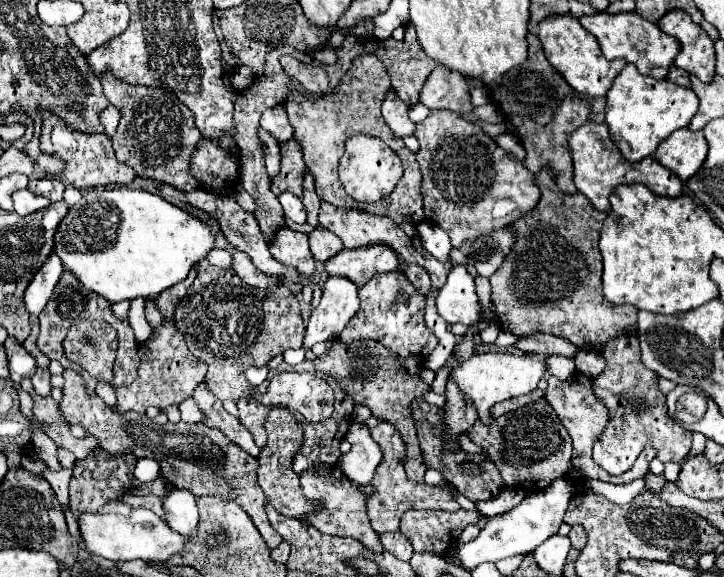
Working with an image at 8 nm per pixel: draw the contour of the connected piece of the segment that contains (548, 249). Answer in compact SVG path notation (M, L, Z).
M542 170L540 174L536 174L536 184L542 190L542 198L532 212L512 224L518 236L516 246L504 260L500 270L490 276L492 302L496 306L500 328L516 336L530 336L536 332L554 334L570 340L580 348L602 352L608 340L636 334L638 314L638 308L626 304L610 304L602 294L602 254L598 248L598 236L606 214L596 210L580 192L576 192L574 196L562 194L556 188L552 170Z

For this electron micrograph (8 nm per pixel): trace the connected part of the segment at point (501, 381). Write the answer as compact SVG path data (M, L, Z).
M484 354L484 356L474 356L474 358L462 362L458 368L454 368L448 376L448 382L452 380L460 388L460 394L476 410L478 422L490 426L494 420L494 416L490 412L494 404L498 404L506 398L530 394L532 390L536 390L538 380L544 374L546 374L546 364L544 364L544 356L540 356L540 354L526 354L526 356Z

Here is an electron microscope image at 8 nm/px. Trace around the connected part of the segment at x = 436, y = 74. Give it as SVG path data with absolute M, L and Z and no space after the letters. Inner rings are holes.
M434 68L432 74L426 78L420 102L430 110L452 110L456 114L468 114L474 110L468 98L468 82L464 76L456 72L448 72L448 68Z

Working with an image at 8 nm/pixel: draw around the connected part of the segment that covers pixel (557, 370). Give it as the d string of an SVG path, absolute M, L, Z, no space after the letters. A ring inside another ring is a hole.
M552 355L546 358L546 364L550 364L548 366L548 374L556 376L558 380L568 378L568 376L572 376L576 372L576 366L574 366L572 358Z

